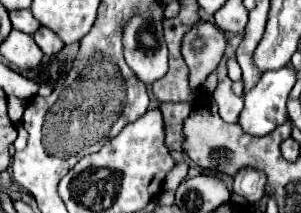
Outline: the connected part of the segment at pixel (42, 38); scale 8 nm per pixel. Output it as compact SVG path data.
M40 26L40 28L36 30L34 40L36 40L36 44L42 48L42 52L48 54L48 56L58 54L58 52L64 48L64 42L58 38L58 34L52 32L52 30L46 28L46 26Z

